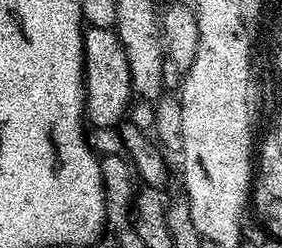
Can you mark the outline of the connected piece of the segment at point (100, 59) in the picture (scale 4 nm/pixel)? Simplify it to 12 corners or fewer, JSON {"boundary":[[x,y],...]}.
{"boundary":[[114,28],[82,34],[85,119],[118,128],[135,95]]}

